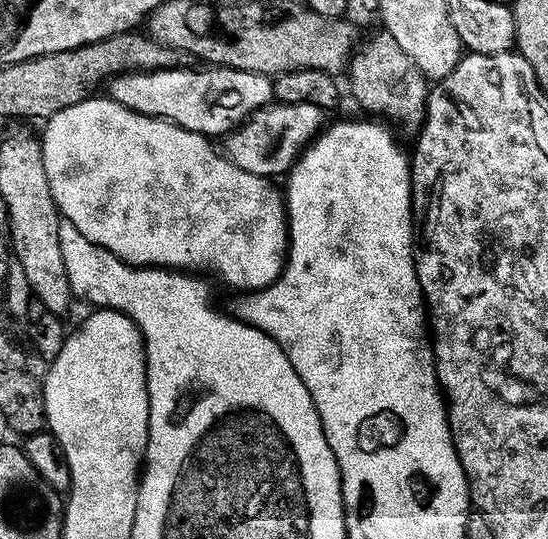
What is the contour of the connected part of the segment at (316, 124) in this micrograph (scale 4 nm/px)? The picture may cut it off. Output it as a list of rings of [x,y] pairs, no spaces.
[[[269,103],[254,111],[237,129],[233,129],[223,138],[222,152],[238,167],[242,167],[242,171],[250,171],[250,175],[276,179],[279,173],[280,176],[287,174],[297,157],[316,140],[318,134],[325,128],[324,117],[325,110],[314,107],[314,103]]]

